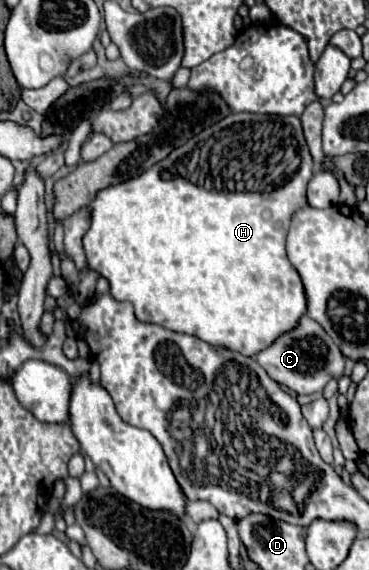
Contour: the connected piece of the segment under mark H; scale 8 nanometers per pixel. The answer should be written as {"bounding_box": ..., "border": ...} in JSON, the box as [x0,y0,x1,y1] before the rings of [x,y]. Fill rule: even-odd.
{"bounding_box":[83,114,313,356],"border":[[[229,114],[221,122],[205,128],[205,132],[193,136],[181,148],[175,148],[165,160],[157,162],[153,168],[137,176],[137,180],[127,180],[125,184],[117,184],[117,188],[107,188],[97,194],[93,200],[91,228],[83,238],[85,254],[89,268],[97,270],[111,284],[111,294],[115,300],[127,300],[135,306],[135,316],[141,322],[161,324],[169,330],[197,336],[213,346],[223,346],[233,352],[241,352],[243,356],[255,356],[261,350],[269,348],[279,336],[295,330],[299,326],[299,318],[307,312],[307,294],[301,282],[299,272],[287,258],[285,252],[285,236],[293,214],[307,206],[305,188],[309,178],[313,176],[313,160],[309,148],[303,138],[301,122],[297,116],[265,116],[265,114]]]}

